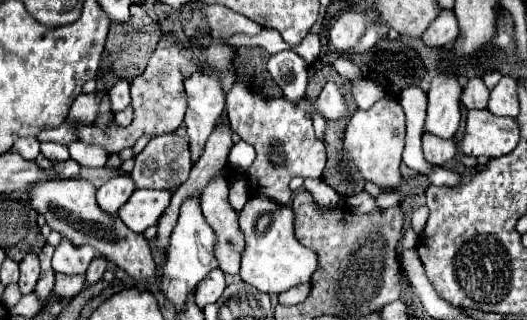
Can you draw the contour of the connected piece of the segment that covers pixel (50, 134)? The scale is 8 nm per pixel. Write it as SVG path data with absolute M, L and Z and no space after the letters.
M60 126L54 130L46 130L42 134L38 134L38 140L50 140L50 142L58 142L58 144L70 144L76 140L76 134L70 130L70 126Z

